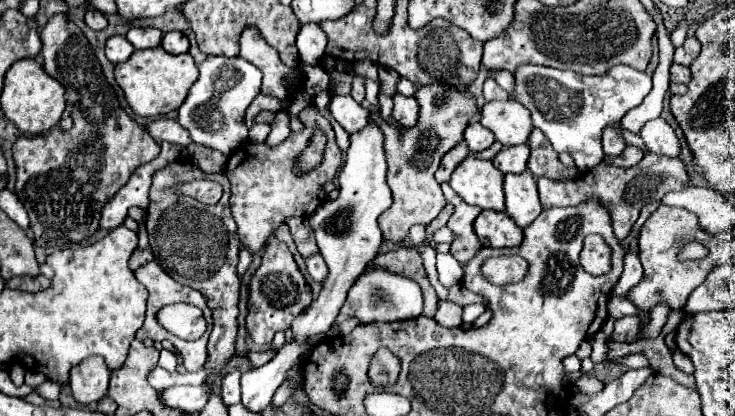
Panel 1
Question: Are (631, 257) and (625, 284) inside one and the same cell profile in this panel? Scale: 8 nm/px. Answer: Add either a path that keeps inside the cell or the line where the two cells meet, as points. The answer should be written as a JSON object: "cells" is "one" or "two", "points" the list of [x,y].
{"cells":"one","points":[[628,271]]}

